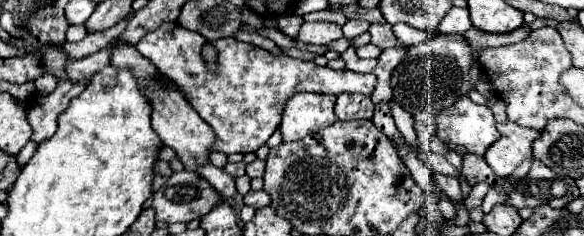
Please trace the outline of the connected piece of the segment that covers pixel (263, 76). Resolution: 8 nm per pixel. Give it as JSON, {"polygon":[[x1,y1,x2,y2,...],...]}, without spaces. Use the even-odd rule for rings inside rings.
{"polygon":[[162,23,156,31,144,35,136,49,172,83,178,83,180,93,190,99,194,111,198,111,198,115,214,129,214,151,222,151,226,155,250,153,264,145,281,123,284,103,298,91,372,95,376,87,376,77,372,73,360,75,348,69,336,71,330,67,320,67,312,61,270,55,270,51,236,41,234,37,210,41,210,45,218,51,216,73,212,73,202,59,204,45,206,39,202,35,188,31,178,23]]}

